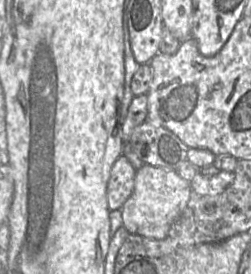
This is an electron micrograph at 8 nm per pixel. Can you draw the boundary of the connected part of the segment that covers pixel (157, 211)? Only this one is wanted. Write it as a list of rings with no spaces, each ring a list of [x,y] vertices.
[[[144,164],[136,170],[133,193],[120,209],[123,227],[133,234],[164,239],[185,210],[191,192],[190,182],[176,171]]]

